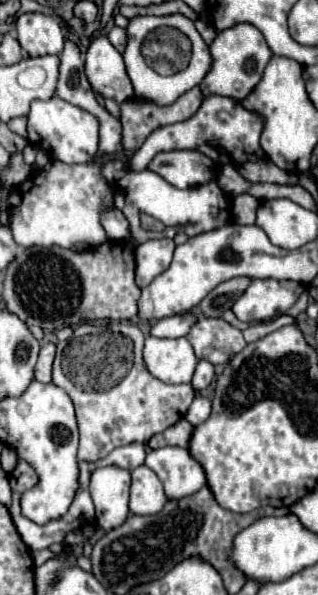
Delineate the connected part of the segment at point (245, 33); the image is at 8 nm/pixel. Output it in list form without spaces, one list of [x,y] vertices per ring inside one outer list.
[[[240,23],[236,27],[224,29],[218,33],[218,37],[214,39],[214,43],[210,45],[214,63],[212,69],[206,73],[206,77],[200,83],[202,93],[208,95],[224,95],[224,97],[232,97],[232,99],[246,99],[254,87],[258,85],[258,81],[262,79],[264,67],[268,65],[268,61],[272,59],[272,51],[268,47],[268,43],[264,41],[262,33],[250,25],[250,23]]]

